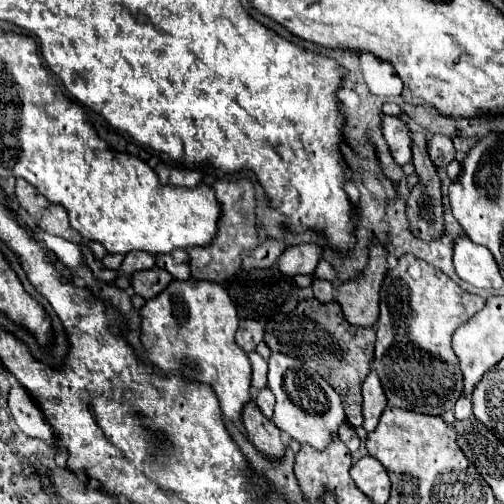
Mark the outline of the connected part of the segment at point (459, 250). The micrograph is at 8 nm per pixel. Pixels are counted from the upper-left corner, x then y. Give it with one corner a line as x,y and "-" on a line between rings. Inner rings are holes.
465,234
455,238
453,246
453,266
461,280
477,288
501,288
503,280
499,268
493,260
493,254
471,242

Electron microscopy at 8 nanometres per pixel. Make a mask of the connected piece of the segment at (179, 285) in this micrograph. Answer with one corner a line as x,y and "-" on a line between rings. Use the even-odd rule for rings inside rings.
173,280
161,294
147,300
139,314
141,342
149,360
164,372
181,370
185,360
193,360
197,368
187,370
187,376
213,386
223,416
239,420
243,406
251,400
251,364
247,354
235,344
239,316
229,294
207,280

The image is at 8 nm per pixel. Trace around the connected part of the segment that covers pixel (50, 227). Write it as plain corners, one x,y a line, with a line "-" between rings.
17,178
15,198
17,198
19,206
29,212
29,216
37,222
37,226
43,232
61,236
61,238
75,242
75,244
83,242
83,238
71,228
67,210
61,204
53,204
47,198
43,198
27,180

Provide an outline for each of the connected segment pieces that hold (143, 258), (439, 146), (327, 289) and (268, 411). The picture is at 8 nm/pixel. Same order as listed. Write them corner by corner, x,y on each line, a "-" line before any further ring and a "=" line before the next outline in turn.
133,250
125,256
123,264
121,264
121,272
131,276
139,270
149,270
155,266
155,256
151,256
149,252
143,252
143,250
=
435,134
431,138
431,142
427,144
427,152
429,152
429,158
435,164
435,168
445,168
449,162
455,160
453,142
443,134
=
313,280
313,294
319,302
331,302
333,300
333,284
327,280
=
269,388
259,390
255,402
257,402
257,406
261,408
261,412
271,420
271,418
273,418
273,406
275,406
275,396
273,396
273,392
271,392

